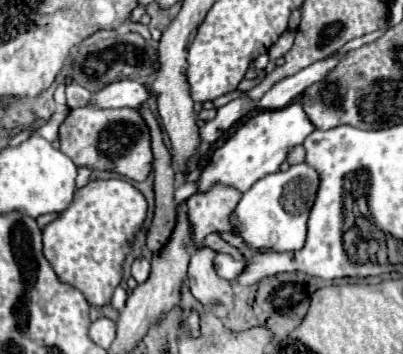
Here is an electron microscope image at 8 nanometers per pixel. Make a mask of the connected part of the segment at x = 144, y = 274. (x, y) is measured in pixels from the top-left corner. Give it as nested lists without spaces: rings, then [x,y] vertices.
[[[136,258],[131,266],[131,275],[134,276],[134,280],[138,284],[146,282],[148,276],[150,276],[150,260],[146,258]]]

